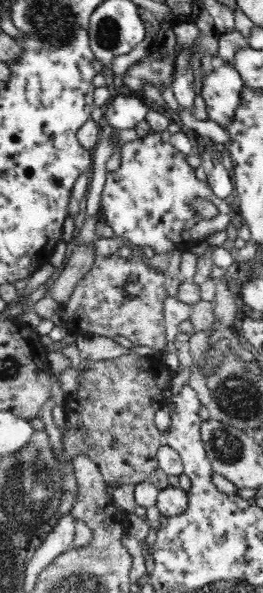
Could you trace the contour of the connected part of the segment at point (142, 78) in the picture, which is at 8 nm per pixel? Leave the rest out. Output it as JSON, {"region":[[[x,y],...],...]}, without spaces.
{"region":[[[149,54],[144,59],[131,65],[123,81],[126,87],[135,91],[135,95],[141,94],[144,97],[144,89],[142,88],[144,83],[171,87],[172,73],[174,73],[174,55],[168,59],[156,60],[156,58],[152,58],[152,55]]]}

